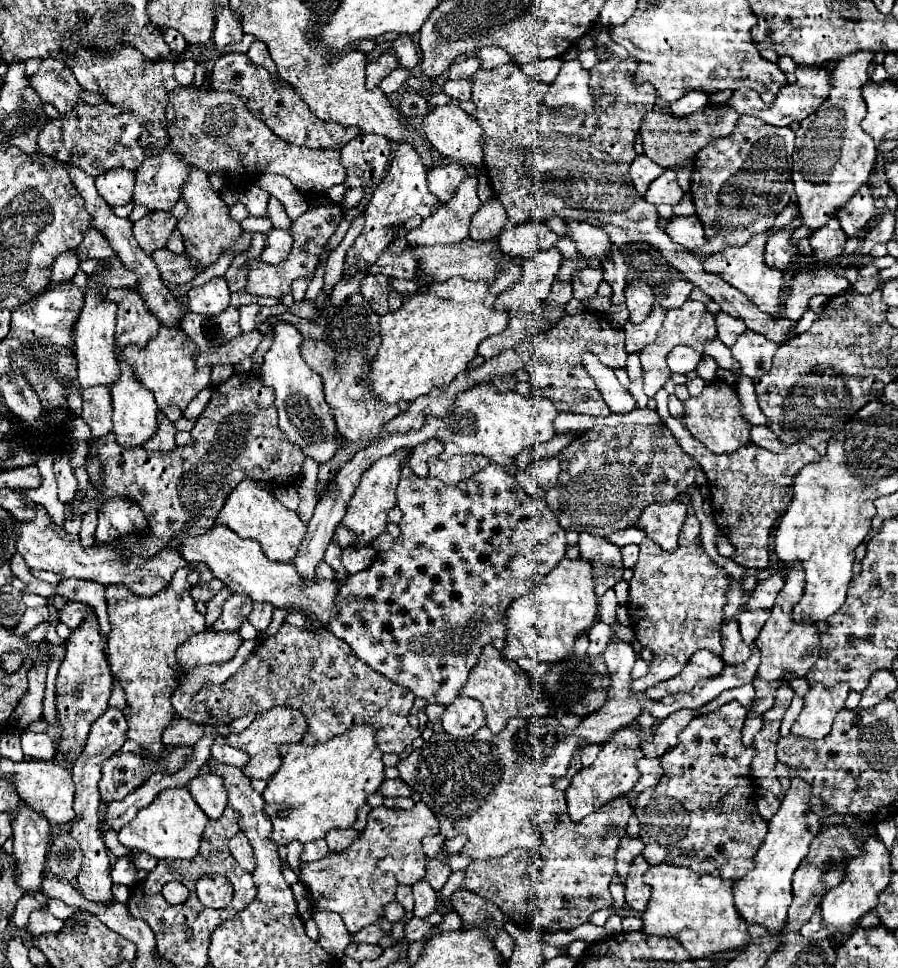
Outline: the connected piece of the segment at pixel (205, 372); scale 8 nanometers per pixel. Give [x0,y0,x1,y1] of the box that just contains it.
[123,325,211,411]

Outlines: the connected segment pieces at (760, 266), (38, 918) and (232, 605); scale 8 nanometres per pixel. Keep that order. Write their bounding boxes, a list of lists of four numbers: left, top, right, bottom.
[[703,233,785,317],[25,909,63,937],[213,593,253,633]]

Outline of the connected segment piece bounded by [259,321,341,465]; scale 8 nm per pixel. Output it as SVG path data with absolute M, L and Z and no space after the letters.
M279 321L273 329L273 345L265 353L259 375L261 381L275 391L279 429L283 431L285 439L295 443L307 457L315 459L321 465L329 461L335 455L335 451L341 447L341 433L325 403L323 379L305 363L301 355L301 345L303 345L301 333L291 323Z

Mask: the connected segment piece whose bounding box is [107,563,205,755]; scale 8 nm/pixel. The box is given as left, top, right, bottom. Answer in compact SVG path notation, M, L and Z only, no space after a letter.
M189 563L187 567L175 571L167 589L151 597L139 597L123 585L107 587L107 605L111 619L107 653L111 675L123 685L129 703L127 739L137 741L153 755L163 749L161 733L175 717L175 711L169 701L171 693L177 687L175 649L183 645L191 635L205 631L205 619L195 609L195 601L189 595L191 585L187 583L187 575L195 569L197 563Z

